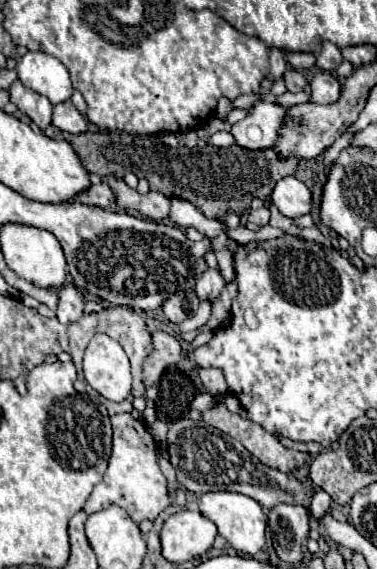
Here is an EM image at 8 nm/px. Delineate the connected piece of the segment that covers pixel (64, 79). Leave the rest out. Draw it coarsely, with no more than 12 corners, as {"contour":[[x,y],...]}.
{"contour":[[26,52],[16,72],[26,88],[60,104],[72,96],[54,56]]}

